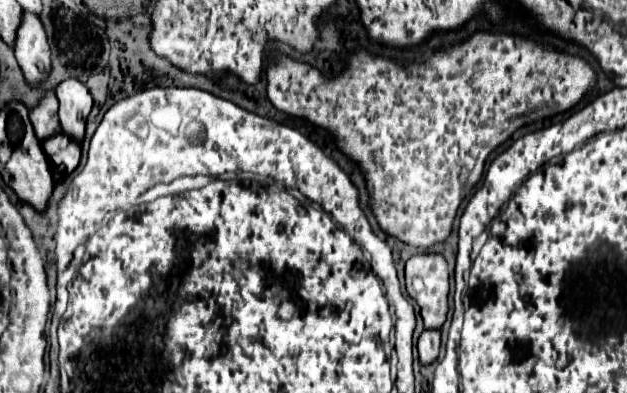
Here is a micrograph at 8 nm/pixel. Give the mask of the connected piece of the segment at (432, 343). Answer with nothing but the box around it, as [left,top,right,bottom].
[417,330,441,364]

